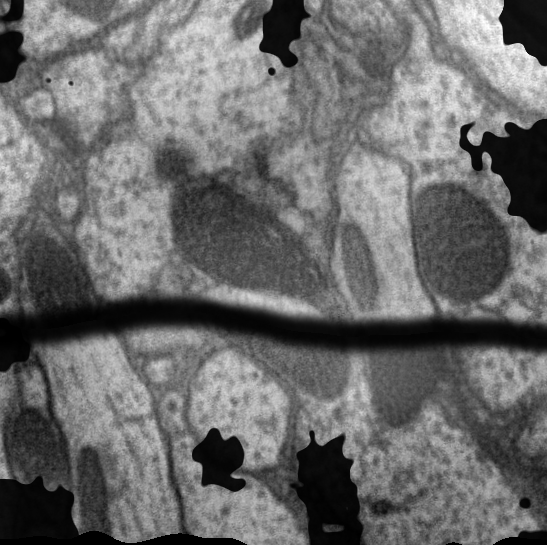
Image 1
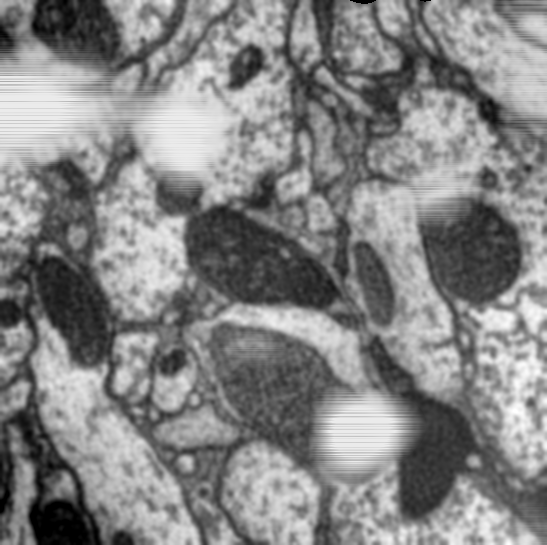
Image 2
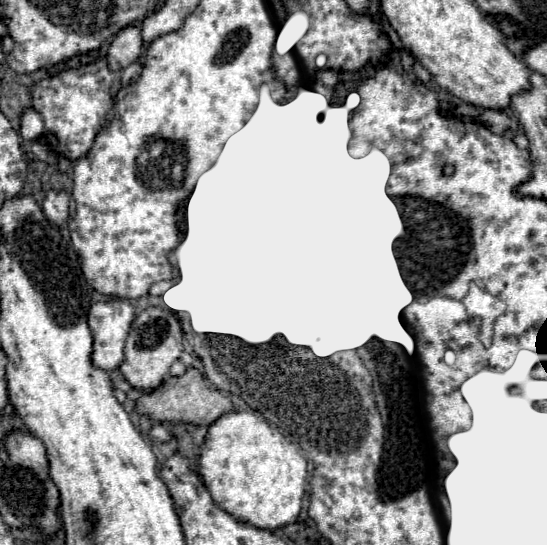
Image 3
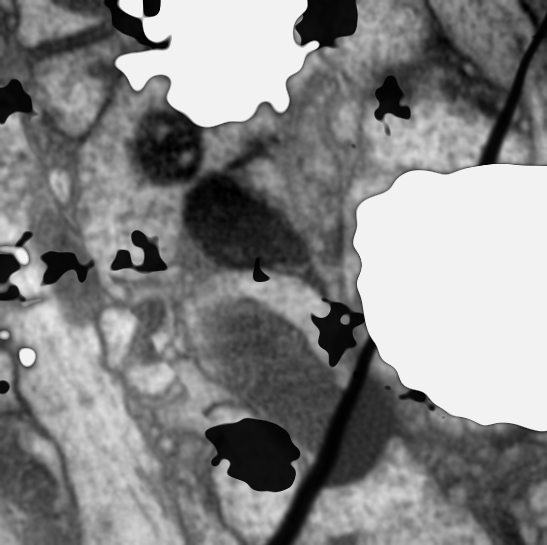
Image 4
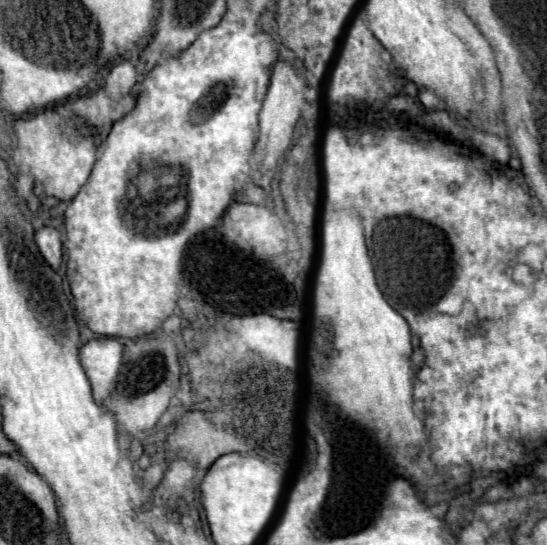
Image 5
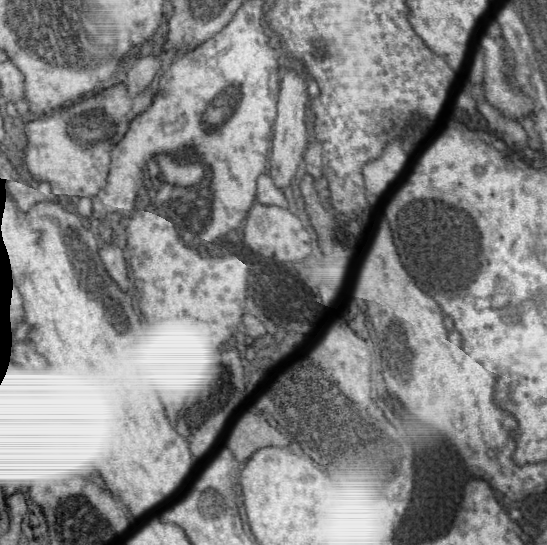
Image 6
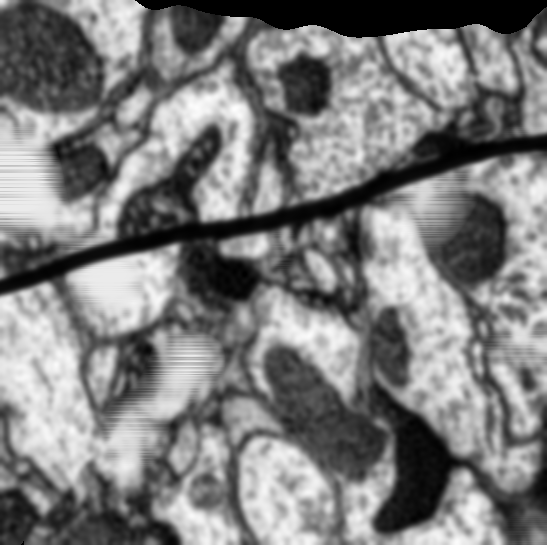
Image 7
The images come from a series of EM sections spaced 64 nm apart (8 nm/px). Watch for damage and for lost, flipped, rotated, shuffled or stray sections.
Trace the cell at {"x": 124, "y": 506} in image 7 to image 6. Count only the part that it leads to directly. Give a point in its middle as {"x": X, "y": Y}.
{"x": 101, "y": 367}

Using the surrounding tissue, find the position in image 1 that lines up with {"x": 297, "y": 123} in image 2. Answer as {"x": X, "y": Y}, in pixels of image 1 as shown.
{"x": 292, "y": 85}

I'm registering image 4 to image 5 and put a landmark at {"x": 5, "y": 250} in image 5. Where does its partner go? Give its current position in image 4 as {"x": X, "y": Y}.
{"x": 28, "y": 210}

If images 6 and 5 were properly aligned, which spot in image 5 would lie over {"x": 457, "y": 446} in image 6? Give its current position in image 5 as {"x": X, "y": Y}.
{"x": 377, "y": 445}

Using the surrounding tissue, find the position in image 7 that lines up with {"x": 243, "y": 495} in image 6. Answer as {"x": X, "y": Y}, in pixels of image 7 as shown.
{"x": 234, "y": 483}

